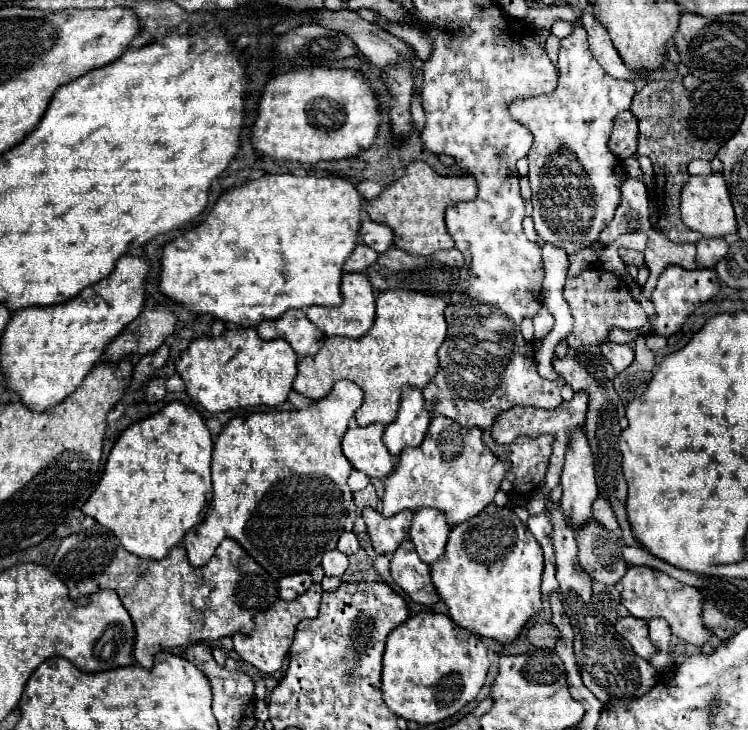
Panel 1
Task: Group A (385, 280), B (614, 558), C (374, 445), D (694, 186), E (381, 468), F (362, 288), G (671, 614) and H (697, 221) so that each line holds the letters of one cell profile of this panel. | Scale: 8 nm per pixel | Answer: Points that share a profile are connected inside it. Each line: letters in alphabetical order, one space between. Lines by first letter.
A
B
C E
D H
F
G

